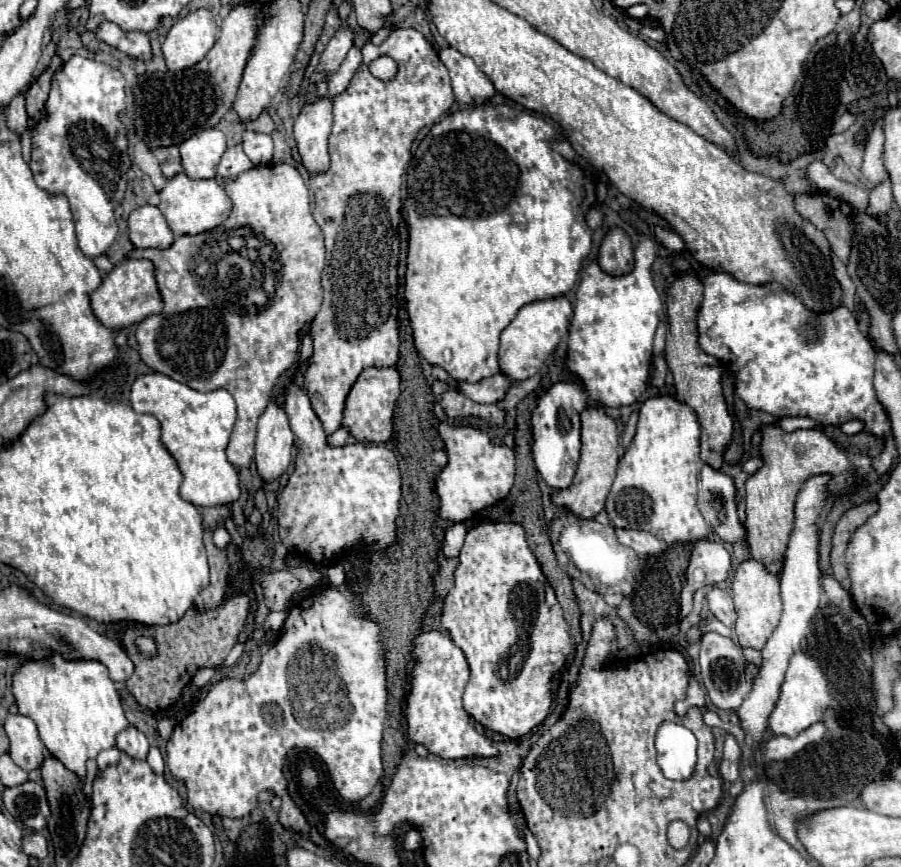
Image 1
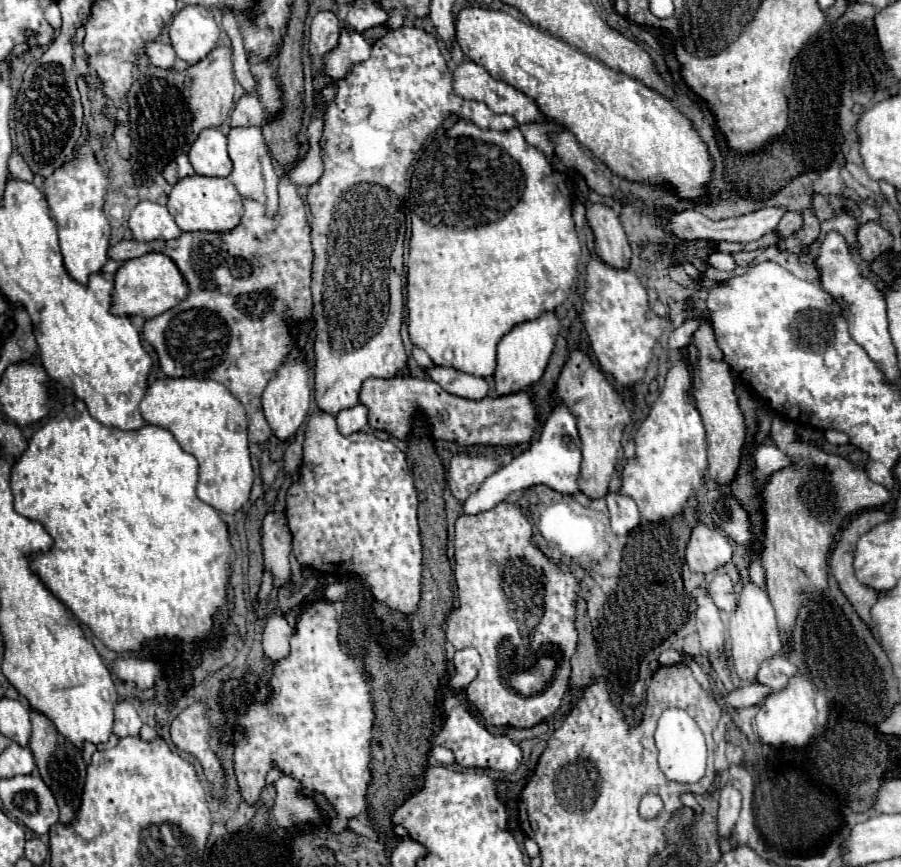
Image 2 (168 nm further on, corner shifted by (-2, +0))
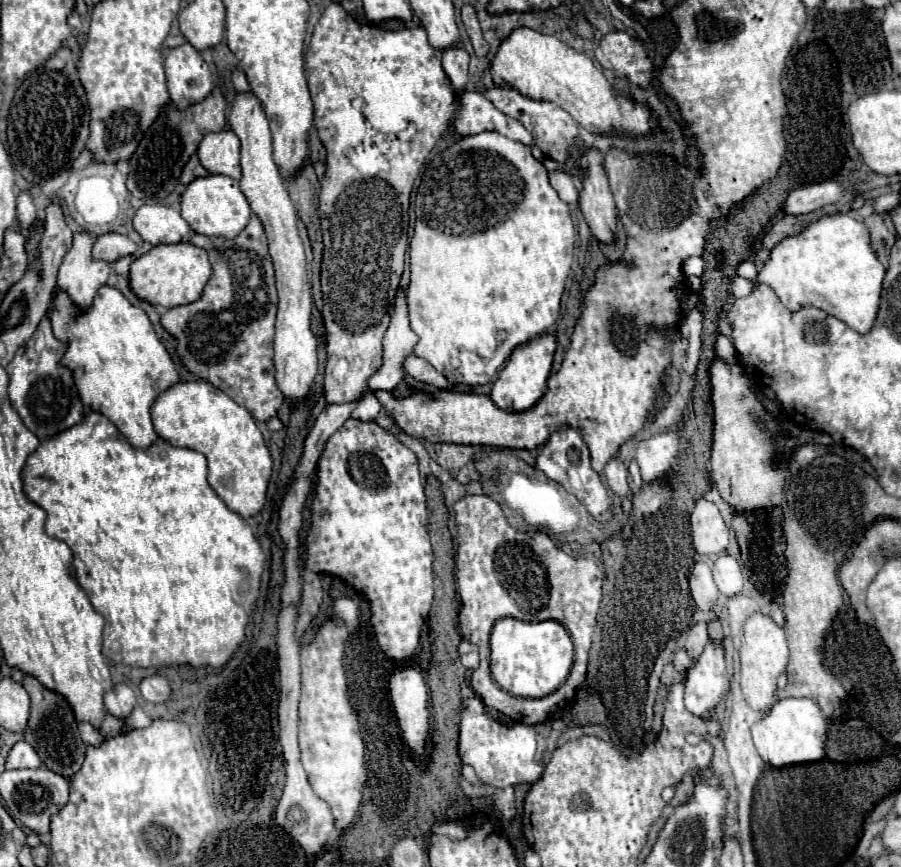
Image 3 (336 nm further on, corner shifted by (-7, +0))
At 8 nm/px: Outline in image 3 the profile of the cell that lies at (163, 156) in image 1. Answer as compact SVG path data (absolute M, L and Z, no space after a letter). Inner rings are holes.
M192 155L192 159L184 165L184 171L182 171L182 175L180 175L180 183L188 185L190 181L194 181L194 179L198 179L198 177L206 177L206 175L208 175L208 171L200 165L198 157Z

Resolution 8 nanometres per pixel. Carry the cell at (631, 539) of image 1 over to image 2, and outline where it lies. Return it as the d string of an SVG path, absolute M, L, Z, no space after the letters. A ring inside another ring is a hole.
M607 493L605 497L611 517L611 529L615 535L629 535L639 525L639 511L633 499L627 499L619 493Z

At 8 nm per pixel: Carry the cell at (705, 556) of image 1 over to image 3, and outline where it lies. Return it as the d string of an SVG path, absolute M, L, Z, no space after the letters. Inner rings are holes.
M698 499L694 511L690 515L692 523L692 539L698 553L716 555L726 551L728 545L728 529L722 521L722 515L716 503L708 499Z

